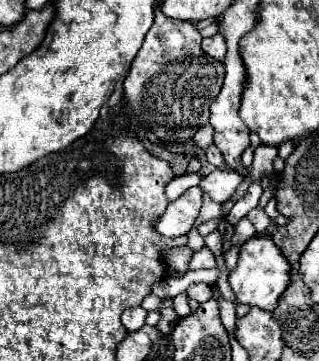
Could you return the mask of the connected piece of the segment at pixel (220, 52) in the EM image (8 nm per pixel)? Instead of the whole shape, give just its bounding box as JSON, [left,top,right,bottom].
[201,33,227,61]

